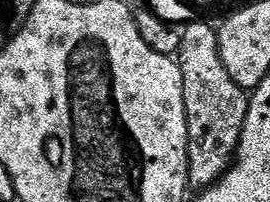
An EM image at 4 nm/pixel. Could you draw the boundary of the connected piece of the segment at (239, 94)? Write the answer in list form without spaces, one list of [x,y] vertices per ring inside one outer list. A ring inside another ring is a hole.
[[[196,21],[187,22],[176,59],[184,77],[184,101],[187,105],[186,116],[190,130],[190,178],[197,182],[199,179],[202,185],[209,185],[230,166],[232,156],[238,150],[238,132],[248,113],[249,96],[228,77],[228,69],[224,69],[224,61],[220,61],[218,32],[213,26]]]

